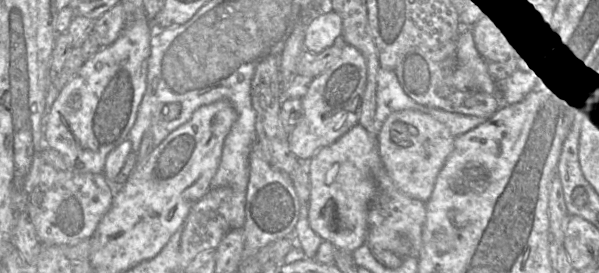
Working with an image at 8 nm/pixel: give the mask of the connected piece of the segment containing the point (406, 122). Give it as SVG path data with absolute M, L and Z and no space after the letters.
M415 110L392 113L377 133L379 154L394 185L405 195L424 203L432 195L437 176L454 148L454 139L444 124Z

